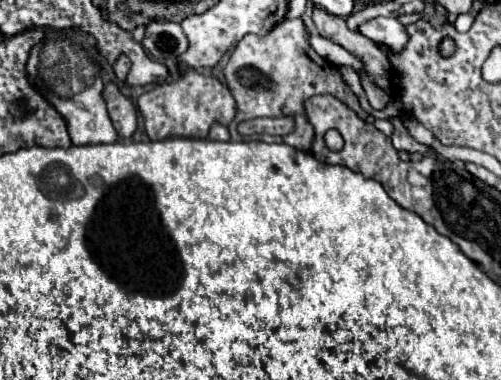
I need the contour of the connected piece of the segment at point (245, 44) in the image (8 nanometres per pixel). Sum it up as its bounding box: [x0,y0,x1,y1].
[225,18,367,152]

